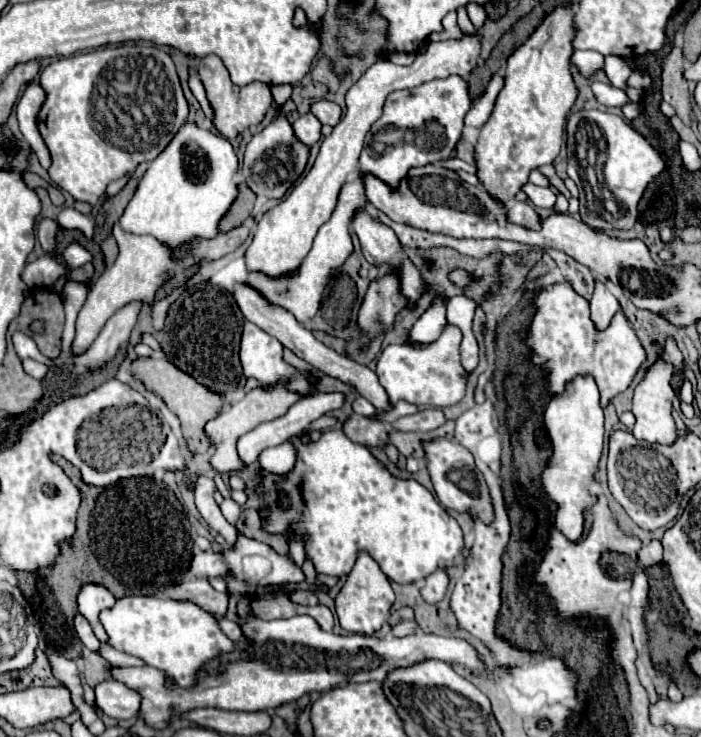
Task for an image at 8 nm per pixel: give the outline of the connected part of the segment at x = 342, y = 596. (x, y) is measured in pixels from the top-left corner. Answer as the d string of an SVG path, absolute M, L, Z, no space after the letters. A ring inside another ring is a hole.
M360 552L356 566L348 574L346 584L334 598L336 616L338 616L340 626L348 632L368 632L368 636L372 636L386 622L392 604L394 604L394 592L392 592L392 586L390 586L386 574L378 568L378 564L368 554Z

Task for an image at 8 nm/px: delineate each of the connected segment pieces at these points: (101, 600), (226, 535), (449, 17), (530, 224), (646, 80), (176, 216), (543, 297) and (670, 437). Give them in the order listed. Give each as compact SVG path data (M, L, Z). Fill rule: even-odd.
M88 582L88 586L80 586L78 594L78 610L84 614L84 618L94 628L94 634L100 642L106 642L106 634L98 622L98 614L114 604L114 594L110 590L104 590L104 586L96 586L96 582Z
M198 476L194 480L194 494L196 494L196 506L206 524L212 530L216 530L226 540L226 544L230 544L230 540L236 538L236 528L228 524L214 498L206 498L206 476Z
M448 12L442 24L444 24L444 32L430 34L428 42L440 42L440 40L448 40L448 38L460 38L460 28L456 24L456 12Z
M514 202L514 204L510 204L510 208L508 208L508 220L514 222L514 224L520 224L520 226L526 226L526 228L534 228L534 230L540 228L538 214L526 202Z
M632 72L632 76L628 78L628 84L630 86L634 86L634 88L640 88L640 90L644 90L644 88L648 88L650 86L650 76L648 74L644 74L644 72Z
M184 124L172 142L160 152L142 176L134 198L128 202L120 226L132 234L150 234L168 246L190 242L192 238L214 238L218 234L218 222L236 198L234 174L238 172L238 158L226 138L212 130L200 130L196 124Z
M554 282L550 286L536 288L534 306L536 312L524 342L530 350L528 358L540 370L548 394L560 394L560 390L564 390L572 378L592 374L600 390L600 406L606 408L616 394L628 388L636 370L646 358L644 348L630 328L626 316L616 312L608 328L596 330L596 324L590 318L590 302L568 282Z
M658 356L656 362L646 368L642 382L636 386L634 404L632 404L632 414L636 416L636 424L632 428L632 434L638 440L646 440L648 444L672 444L676 440L676 426L672 418L674 390L670 386L672 372L674 372L674 366L666 362L662 356Z

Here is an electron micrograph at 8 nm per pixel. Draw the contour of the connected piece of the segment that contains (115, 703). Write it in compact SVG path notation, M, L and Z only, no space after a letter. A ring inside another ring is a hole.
M100 682L94 686L96 708L112 718L130 720L138 716L140 696L122 682Z

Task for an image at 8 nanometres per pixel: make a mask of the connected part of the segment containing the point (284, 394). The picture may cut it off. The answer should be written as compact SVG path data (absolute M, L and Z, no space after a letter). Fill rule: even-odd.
M280 380L276 382L276 386L260 386L260 388L254 388L250 390L240 402L232 404L228 412L212 418L206 426L204 426L204 432L208 434L210 442L212 442L212 450L210 450L210 466L218 472L230 472L230 470L242 470L244 466L238 462L238 454L236 454L236 442L240 436L244 436L246 432L254 430L256 426L260 426L262 422L268 422L268 420L274 420L274 418L280 418L288 412L288 408L292 404L296 404L298 400L302 398L302 394L298 392L292 392L288 388L288 380Z

